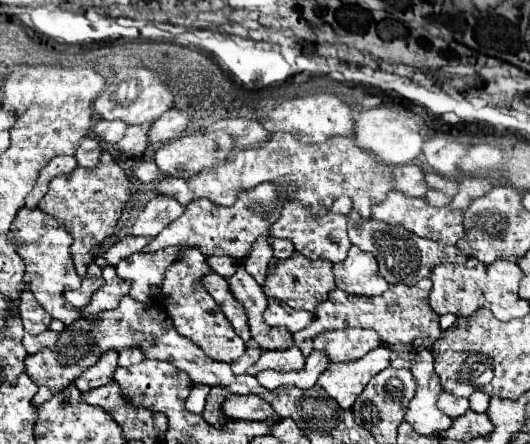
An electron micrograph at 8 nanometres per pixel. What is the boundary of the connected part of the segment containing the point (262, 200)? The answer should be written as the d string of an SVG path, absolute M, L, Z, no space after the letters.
M270 183L256 185L254 189L238 193L238 199L230 207L218 207L210 199L196 199L192 201L184 215L172 221L154 241L144 249L146 253L160 251L166 247L176 247L176 245L190 245L198 247L204 255L228 255L234 259L244 259L250 253L250 245L258 237L270 239L270 225L278 221L278 209L288 201L288 197L282 197L278 189Z

